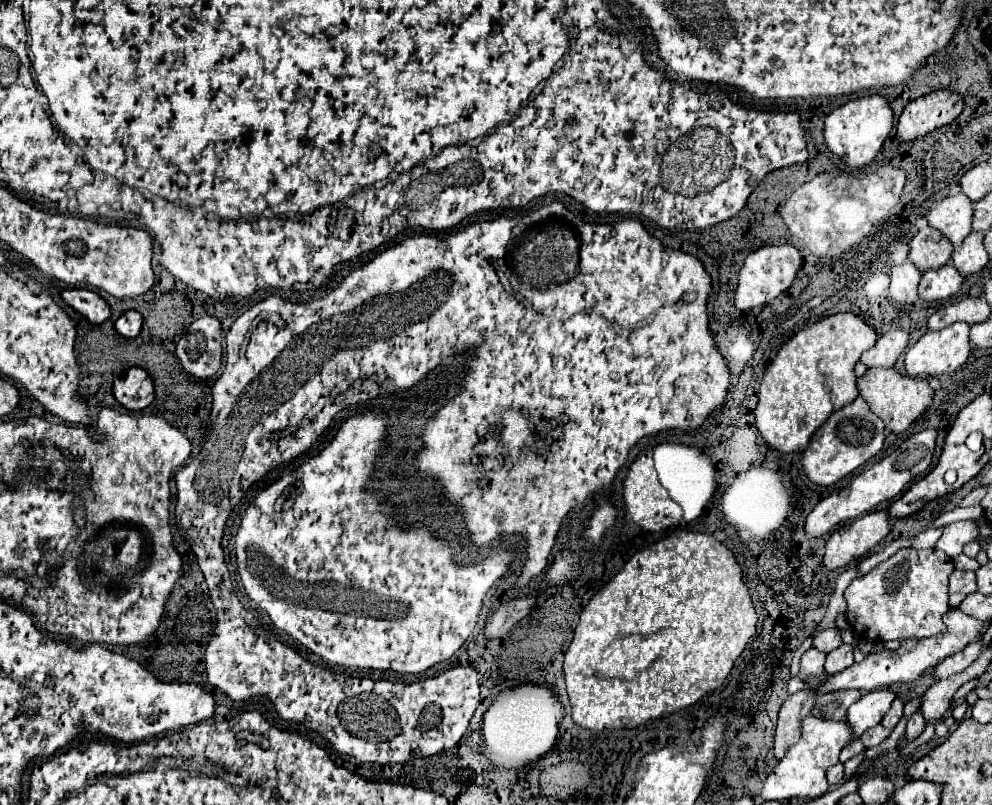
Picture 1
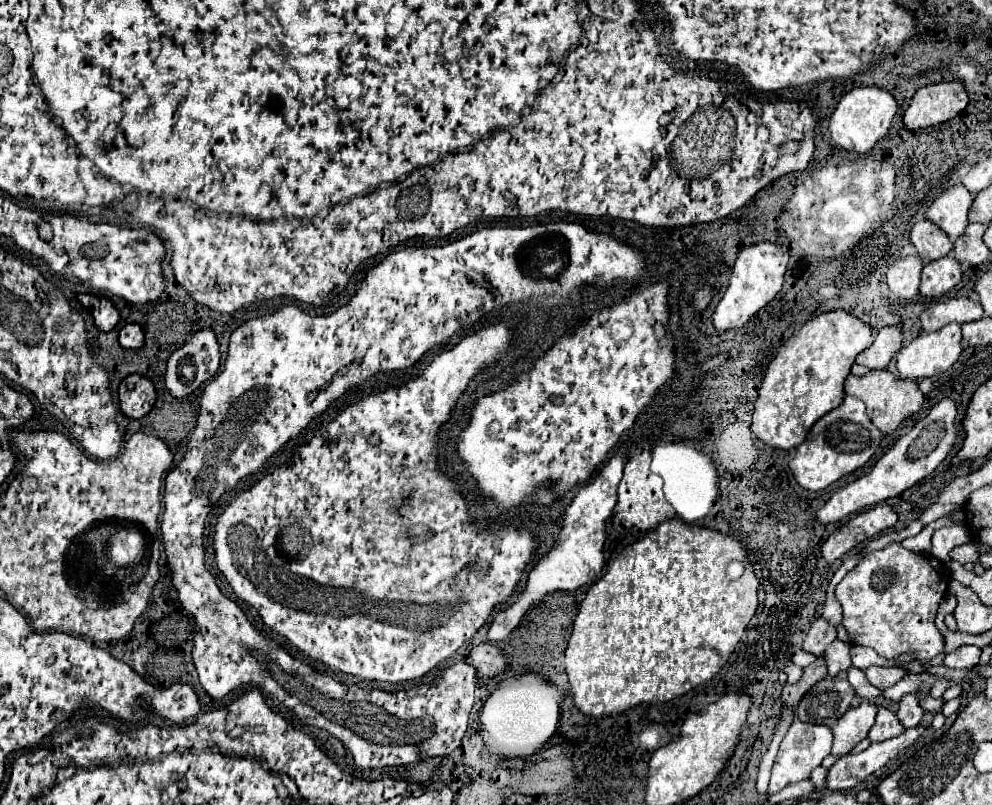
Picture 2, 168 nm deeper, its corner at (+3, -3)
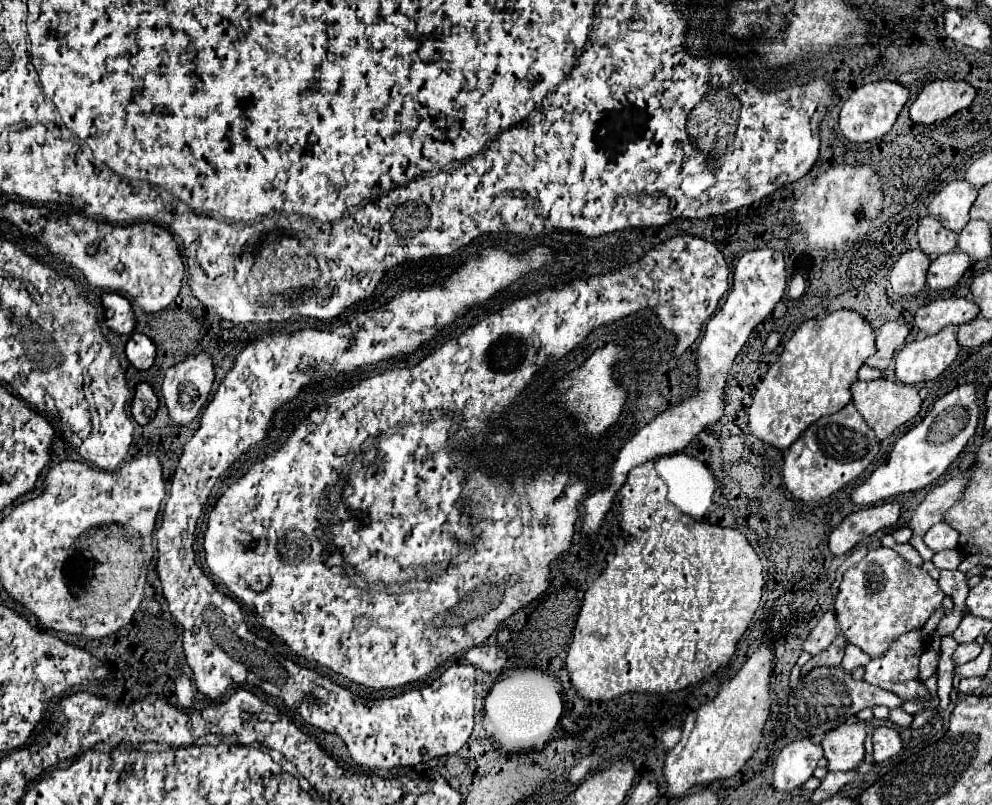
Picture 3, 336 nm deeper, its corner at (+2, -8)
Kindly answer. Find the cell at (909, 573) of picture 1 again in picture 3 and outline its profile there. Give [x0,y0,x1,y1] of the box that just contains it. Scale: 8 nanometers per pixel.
[835,547,945,659]

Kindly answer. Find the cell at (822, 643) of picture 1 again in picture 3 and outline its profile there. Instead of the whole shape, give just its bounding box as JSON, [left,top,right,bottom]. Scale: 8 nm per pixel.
[803,611,839,655]

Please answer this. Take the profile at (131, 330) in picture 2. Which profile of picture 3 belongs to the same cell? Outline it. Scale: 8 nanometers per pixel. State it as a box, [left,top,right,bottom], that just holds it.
[125,333,155,369]

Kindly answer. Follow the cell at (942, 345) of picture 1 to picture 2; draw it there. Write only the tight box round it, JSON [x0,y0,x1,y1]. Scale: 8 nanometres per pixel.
[896,324,962,378]

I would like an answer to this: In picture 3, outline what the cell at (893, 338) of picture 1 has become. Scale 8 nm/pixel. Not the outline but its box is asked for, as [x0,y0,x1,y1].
[865,321,909,371]

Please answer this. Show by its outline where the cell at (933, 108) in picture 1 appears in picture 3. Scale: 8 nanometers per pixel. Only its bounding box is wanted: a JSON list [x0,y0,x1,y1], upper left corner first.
[909,81,975,125]

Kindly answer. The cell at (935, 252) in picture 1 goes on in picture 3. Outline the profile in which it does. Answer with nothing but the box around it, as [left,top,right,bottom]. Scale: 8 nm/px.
[917,215,957,259]

